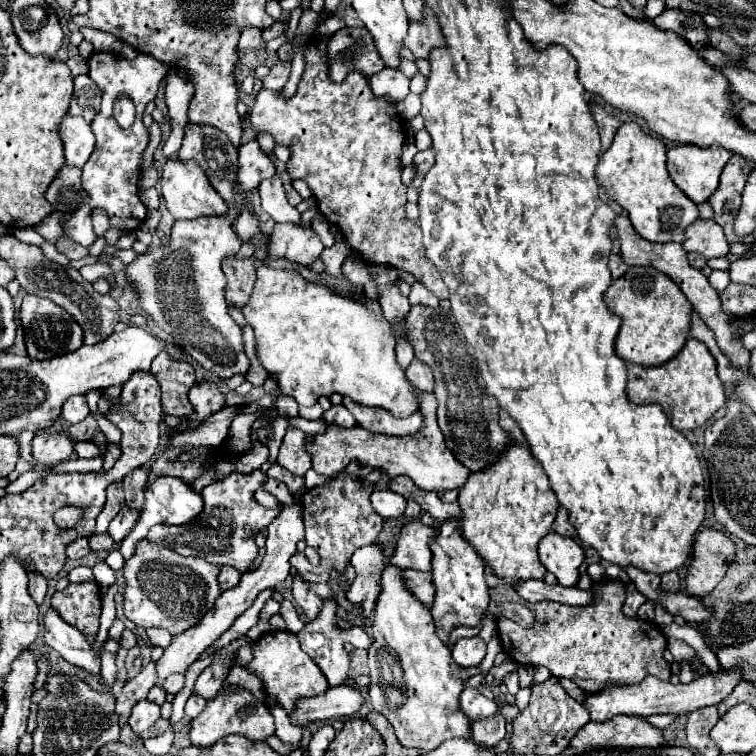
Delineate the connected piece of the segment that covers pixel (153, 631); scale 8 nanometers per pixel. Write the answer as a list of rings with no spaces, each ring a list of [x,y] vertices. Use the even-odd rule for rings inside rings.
[[[149,628],[146,632],[153,647],[158,646],[165,649],[171,642],[172,635],[166,629]]]

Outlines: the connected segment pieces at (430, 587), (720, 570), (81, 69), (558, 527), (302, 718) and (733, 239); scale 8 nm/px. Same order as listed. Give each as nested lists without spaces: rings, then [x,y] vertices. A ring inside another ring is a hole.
[[[403,569],[403,581],[407,581],[407,587],[411,589],[411,593],[415,593],[415,597],[419,597],[419,601],[423,601],[423,605],[427,605],[431,609],[433,599],[435,599],[435,585],[433,585],[433,577],[431,573],[421,573],[421,571],[413,571],[413,569]]]
[[[703,529],[695,537],[693,561],[685,579],[685,589],[693,597],[705,597],[725,577],[725,571],[735,555],[731,539],[719,531]]]
[[[73,55],[73,57],[67,61],[67,65],[69,65],[73,77],[77,77],[77,75],[81,75],[81,73],[87,73],[87,69],[89,69],[87,59],[83,59],[81,55]]]
[[[559,507],[557,519],[555,519],[555,523],[553,523],[553,531],[559,533],[559,535],[563,535],[563,537],[575,537],[575,529],[573,529],[573,525],[569,525],[569,521],[567,521],[567,509]]]
[[[339,685],[329,689],[319,697],[303,697],[295,707],[295,713],[289,713],[291,725],[307,725],[311,721],[327,721],[327,719],[343,719],[351,717],[359,711],[363,703],[363,695],[355,687]]]
[[[733,155],[727,165],[723,167],[721,173],[721,183],[717,187],[717,191],[711,195],[709,203],[715,211],[715,223],[719,223],[725,231],[727,243],[745,243],[743,237],[737,237],[733,233],[733,219],[739,211],[741,205],[741,191],[743,191],[743,183],[747,181],[749,175],[749,163],[745,157]]]

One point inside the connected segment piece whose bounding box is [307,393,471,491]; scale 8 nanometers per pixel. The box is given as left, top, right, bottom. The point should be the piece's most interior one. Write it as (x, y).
(424, 457)

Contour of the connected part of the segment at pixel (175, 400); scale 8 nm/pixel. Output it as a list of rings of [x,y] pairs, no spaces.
[[[165,353],[157,355],[151,365],[153,377],[159,381],[163,413],[187,417],[193,413],[193,407],[187,399],[187,391],[195,385],[195,369],[191,363],[171,361]]]

